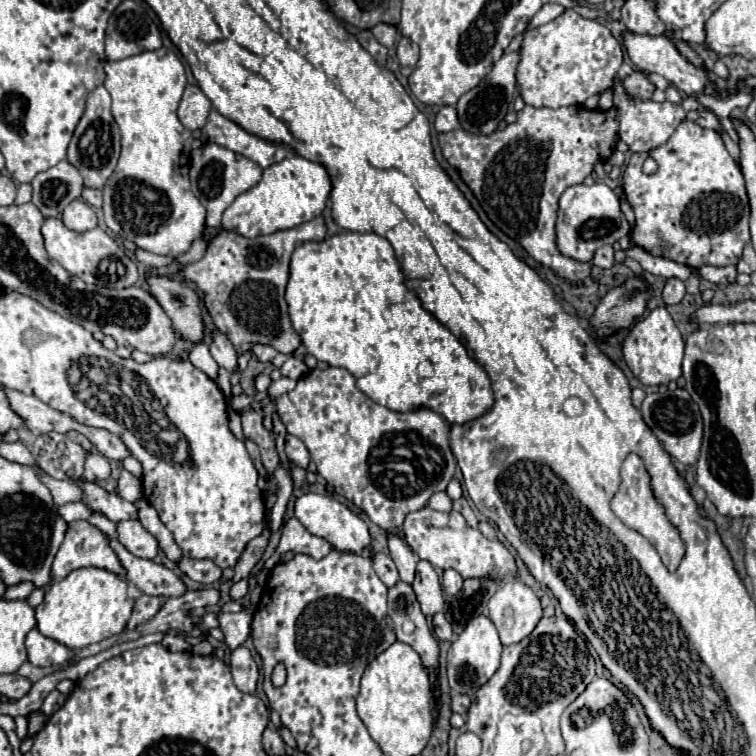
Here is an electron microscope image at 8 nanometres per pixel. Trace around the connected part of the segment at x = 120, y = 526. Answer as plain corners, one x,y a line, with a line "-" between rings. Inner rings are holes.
124,520
116,524
116,534
122,546
138,558
152,560
158,554
156,538
138,522
138,520

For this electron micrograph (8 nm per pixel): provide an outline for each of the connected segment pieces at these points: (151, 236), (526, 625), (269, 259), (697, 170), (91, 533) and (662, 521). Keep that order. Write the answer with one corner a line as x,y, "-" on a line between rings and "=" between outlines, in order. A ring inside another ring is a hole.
160,48
124,60
106,62
104,70
104,88
112,96
112,116
122,134
122,154
118,166
104,186
104,220
112,232
122,234
126,240
132,240
136,246
148,252
162,256
184,254
194,240
202,238
206,228
206,210
192,194
188,180
186,146
192,146
192,132
184,128
176,116
176,108
186,86
184,66
172,50
=
518,578
502,582
500,590
490,598
488,610
504,646
526,638
542,618
540,598
=
320,216
290,230
280,230
258,238
244,238
236,232
220,230
208,244
204,258
196,264
184,266
182,278
196,284
206,312
240,354
248,352
252,344
268,344
282,354
292,354
300,346
300,336
290,324
288,306
284,300
290,254
304,242
324,238
326,226
=
684,120
664,146
648,154
632,154
622,186
636,214
636,226
630,232
632,240
654,256
664,256
690,268
704,264
730,266
740,260
744,246
750,242
750,204
744,176
714,130
-
648,156
658,162
658,172
650,176
642,172
=
78,520
68,524
66,538
52,564
52,580
64,580
72,570
86,566
104,568
122,578
126,574
118,556
108,546
108,538
86,520
=
632,454
624,460
622,464
622,484
616,492
616,496
612,498
612,512
632,530
640,532
660,554
664,566
674,572
684,556
684,542
680,540
678,536
678,530
668,522
666,514
664,514
664,508
660,506
660,502
652,496
652,490
650,490
650,474
648,470
644,468
644,462
640,460
640,456

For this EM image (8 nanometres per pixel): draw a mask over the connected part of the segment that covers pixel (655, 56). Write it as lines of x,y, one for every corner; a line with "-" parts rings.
630,30
622,32
622,44
630,56
630,60
636,64
638,70
650,74
650,72
656,72
660,76
664,76
668,82
672,82
678,90
686,92
686,94
696,94
700,92
706,82
708,82
708,74
702,70
702,68
696,68
692,66
678,50
676,46
666,38
666,36
650,36
650,34
632,34

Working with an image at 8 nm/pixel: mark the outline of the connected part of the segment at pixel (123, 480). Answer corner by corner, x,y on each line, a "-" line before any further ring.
122,470
120,478
118,478
118,494
128,500
128,502
136,502
142,498
142,486
140,480
136,476
132,476
128,470

